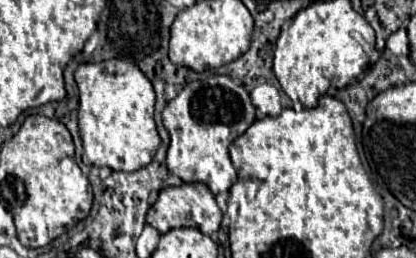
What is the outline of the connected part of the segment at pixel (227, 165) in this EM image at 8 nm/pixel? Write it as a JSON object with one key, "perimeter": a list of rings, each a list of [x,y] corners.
{"perimeter":[[[214,75],[206,81],[188,83],[162,111],[164,127],[170,133],[170,147],[166,155],[168,171],[180,177],[184,183],[206,183],[214,195],[228,193],[232,183],[236,181],[236,169],[232,167],[228,145],[254,123],[254,117],[256,117],[256,109],[250,101],[246,87],[234,83],[228,75]]]}

